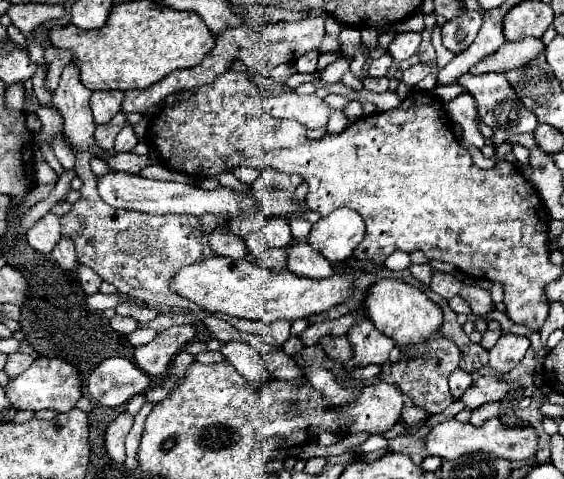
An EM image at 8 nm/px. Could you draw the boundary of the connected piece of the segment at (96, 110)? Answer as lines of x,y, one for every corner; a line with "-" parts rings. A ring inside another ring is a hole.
110,90
110,92
92,92
90,104
96,124
108,124
118,112
122,112
122,90

